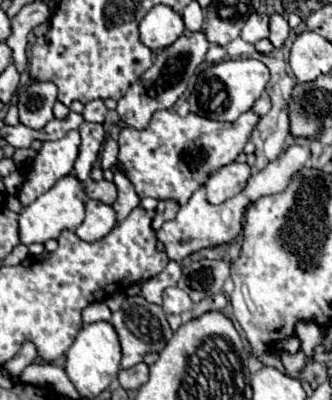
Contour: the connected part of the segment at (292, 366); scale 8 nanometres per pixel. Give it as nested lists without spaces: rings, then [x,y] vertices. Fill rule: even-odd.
[[[279,352],[279,356],[281,356],[283,364],[285,364],[287,374],[289,374],[289,376],[299,376],[299,372],[301,372],[303,366],[305,366],[305,354],[299,352],[299,354],[291,356],[291,354],[285,354],[285,352]]]

